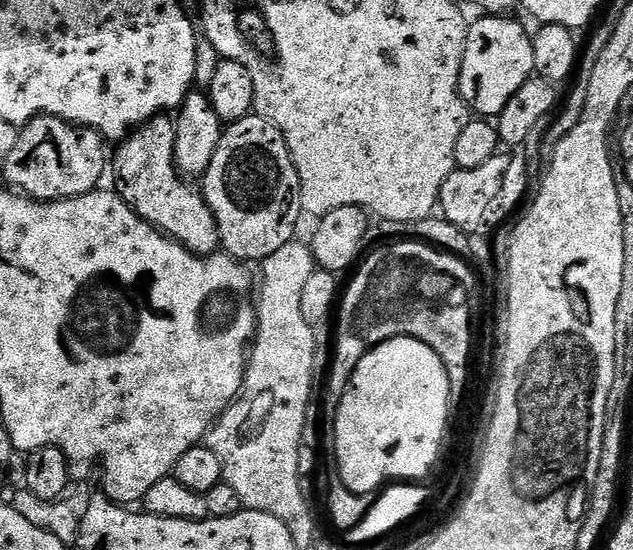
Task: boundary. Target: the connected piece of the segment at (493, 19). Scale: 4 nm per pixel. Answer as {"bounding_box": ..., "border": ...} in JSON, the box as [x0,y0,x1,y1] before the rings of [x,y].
{"bounding_box":[459,16,535,120],"border":[[[481,16],[477,23],[474,21],[470,25],[467,32],[459,76],[461,99],[469,105],[474,115],[485,120],[496,119],[503,112],[503,108],[507,108],[507,100],[511,100],[511,96],[515,96],[515,92],[519,92],[519,88],[523,88],[523,84],[527,84],[527,80],[535,74],[533,39],[530,31],[525,31],[524,24],[516,22],[515,19],[513,16]]]}

